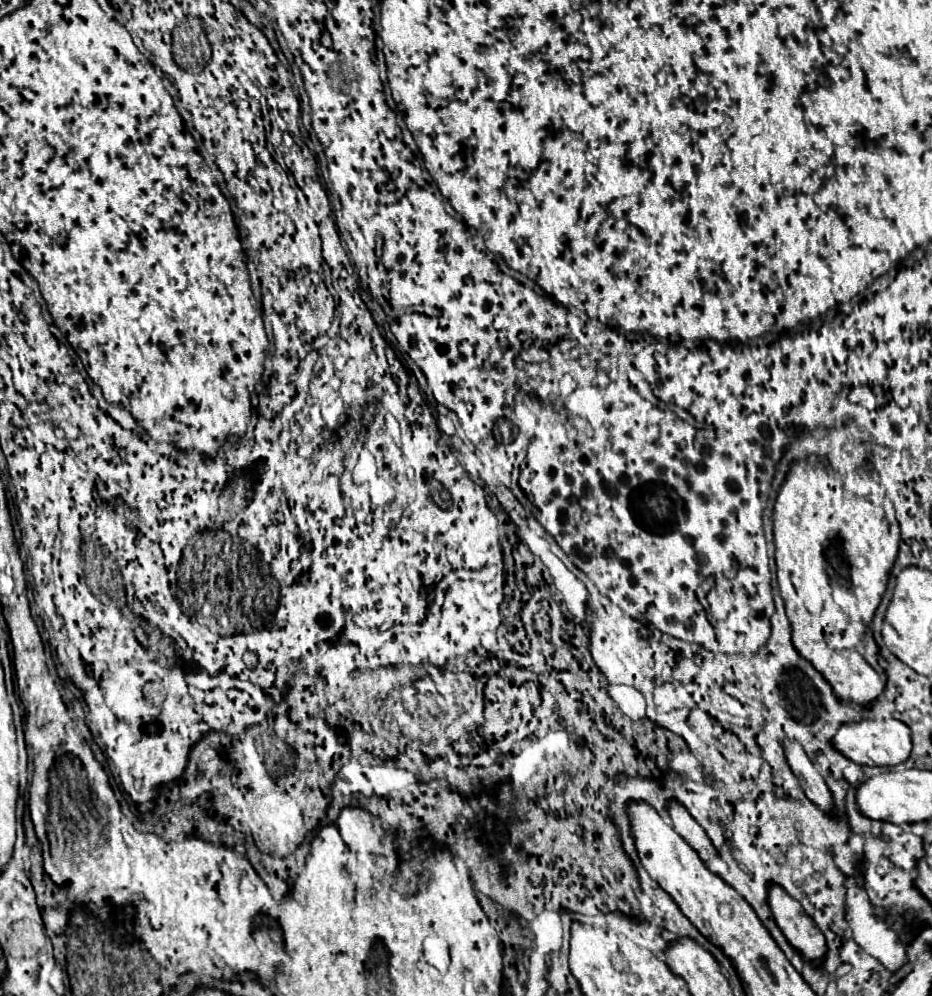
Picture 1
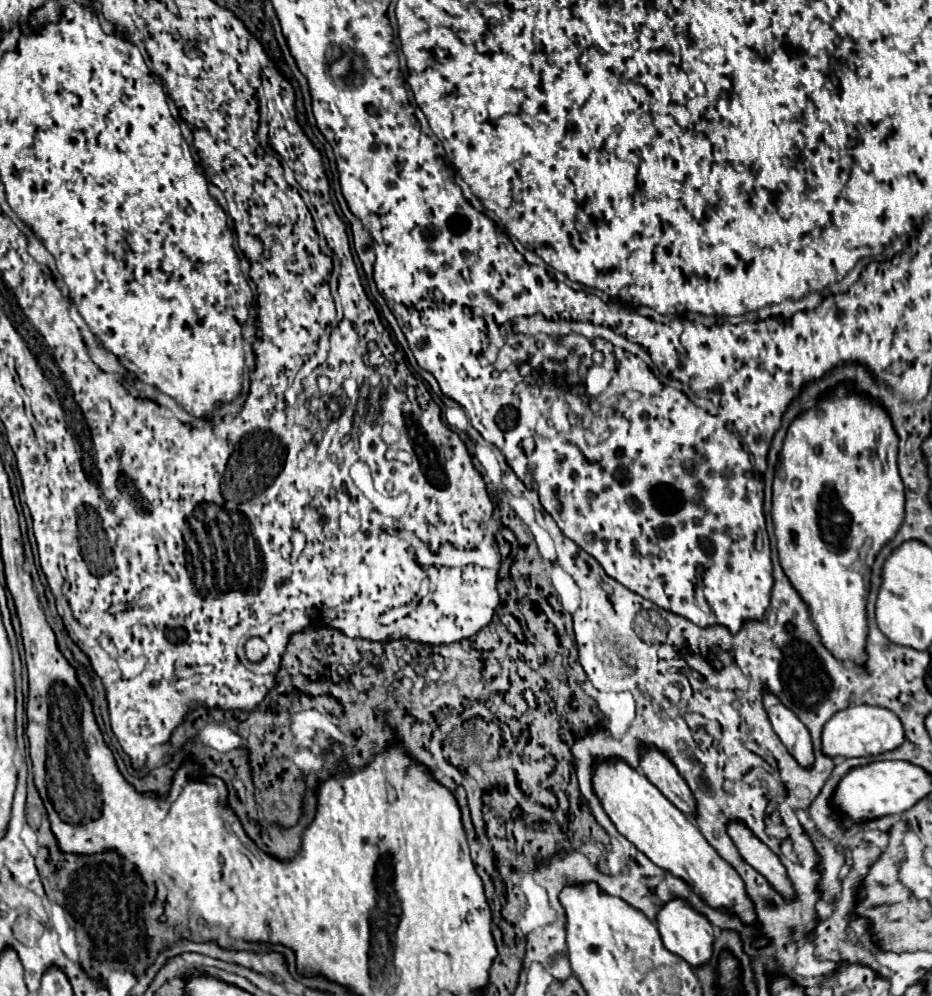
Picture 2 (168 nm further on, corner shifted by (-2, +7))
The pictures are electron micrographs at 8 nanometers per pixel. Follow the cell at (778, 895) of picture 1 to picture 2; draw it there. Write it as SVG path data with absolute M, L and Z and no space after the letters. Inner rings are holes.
M732 822L728 826L728 834L734 840L740 856L754 868L758 870L768 884L772 884L772 888L776 888L776 892L780 896L784 896L784 900L792 900L792 896L796 896L792 882L788 880L786 868L782 866L780 858L766 846L762 844L746 826L742 826L740 822Z

